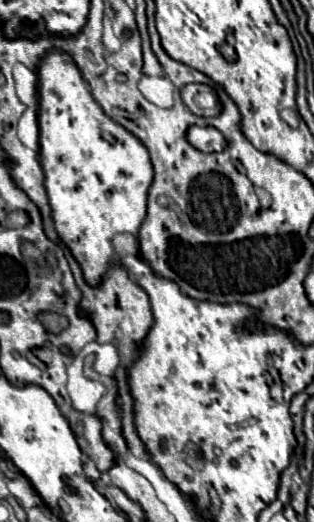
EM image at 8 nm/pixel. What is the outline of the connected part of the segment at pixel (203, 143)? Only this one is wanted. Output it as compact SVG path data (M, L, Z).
M192 125L192 129L188 129L188 143L204 153L222 151L226 147L226 139L222 137L222 133L218 129L198 127L198 125Z

